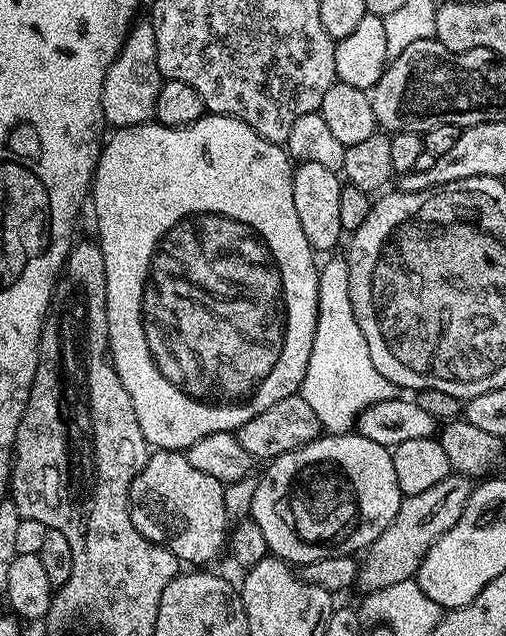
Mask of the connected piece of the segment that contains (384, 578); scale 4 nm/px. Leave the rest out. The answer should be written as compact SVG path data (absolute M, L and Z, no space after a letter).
M451 472L439 480L439 484L423 492L404 495L399 512L395 512L395 520L391 520L386 530L364 551L357 568L356 585L362 586L362 591L372 592L379 588L391 588L391 584L403 584L403 580L413 578L431 544L435 544L443 532L455 528L455 520L463 516L463 508L473 488L474 483L466 475Z

